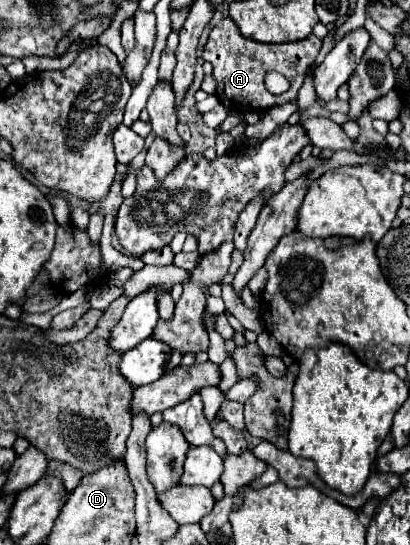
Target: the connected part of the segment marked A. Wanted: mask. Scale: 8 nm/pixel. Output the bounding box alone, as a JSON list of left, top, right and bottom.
[202,16,322,114]

